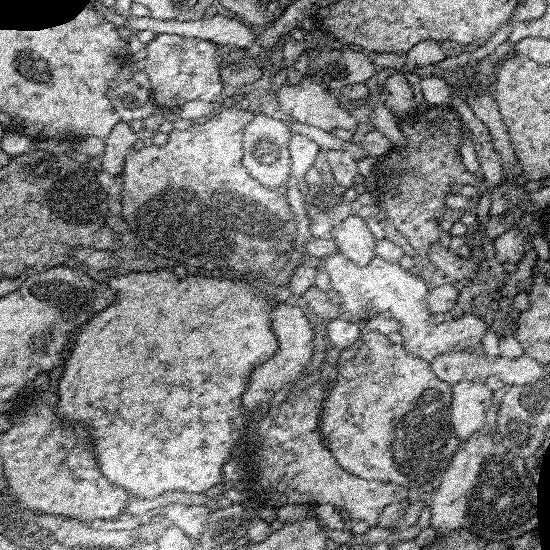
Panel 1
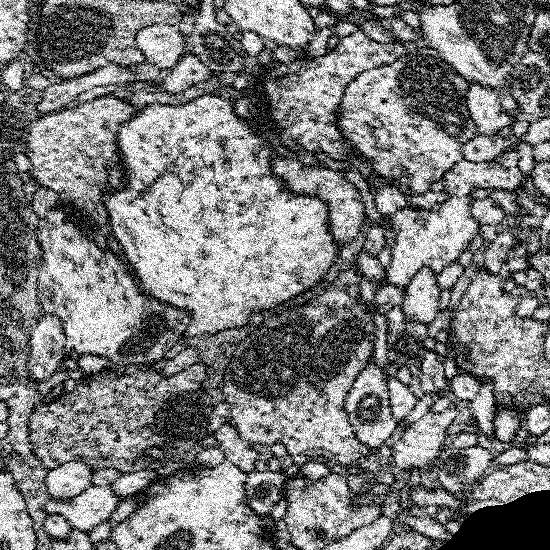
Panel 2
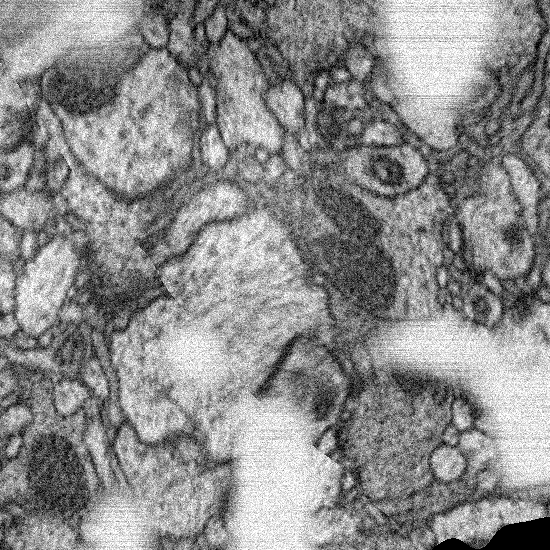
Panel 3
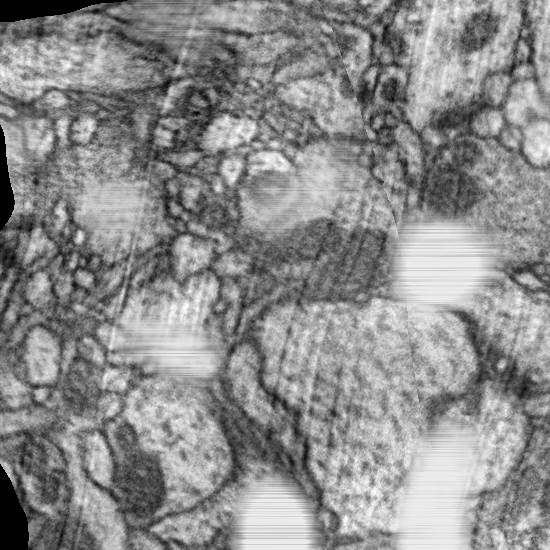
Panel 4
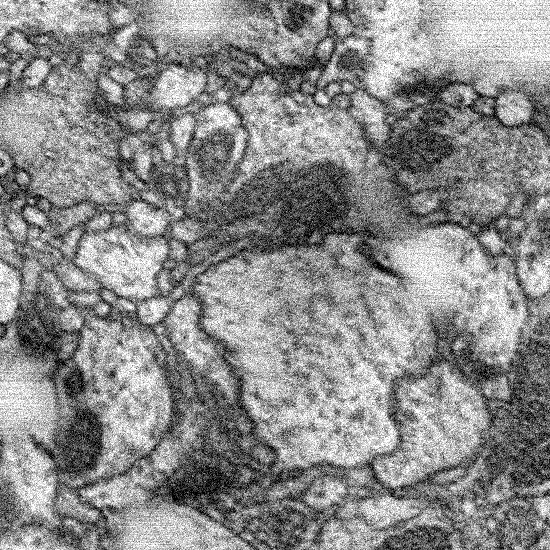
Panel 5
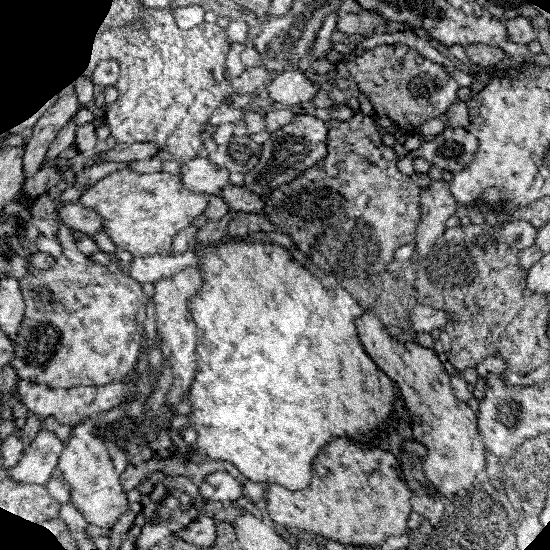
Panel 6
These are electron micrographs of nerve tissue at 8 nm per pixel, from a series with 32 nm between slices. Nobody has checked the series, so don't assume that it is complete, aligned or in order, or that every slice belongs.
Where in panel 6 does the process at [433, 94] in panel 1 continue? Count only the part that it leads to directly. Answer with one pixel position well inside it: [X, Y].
[188, 17]

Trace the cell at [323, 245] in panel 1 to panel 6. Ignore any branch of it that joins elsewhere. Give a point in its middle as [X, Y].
[238, 198]

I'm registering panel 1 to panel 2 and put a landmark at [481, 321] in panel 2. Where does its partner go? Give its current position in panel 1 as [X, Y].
[409, 202]

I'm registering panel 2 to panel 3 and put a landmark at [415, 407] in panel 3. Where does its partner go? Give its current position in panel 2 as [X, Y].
[136, 432]

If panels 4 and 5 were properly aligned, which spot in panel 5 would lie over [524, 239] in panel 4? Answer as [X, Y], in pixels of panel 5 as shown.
[493, 190]

